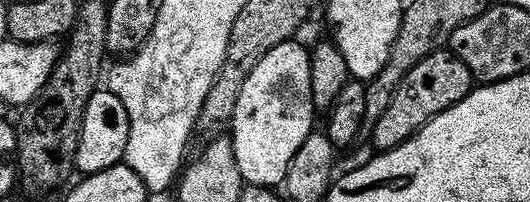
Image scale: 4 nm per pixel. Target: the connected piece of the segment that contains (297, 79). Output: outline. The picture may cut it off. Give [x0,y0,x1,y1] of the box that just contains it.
[228,39,316,186]

